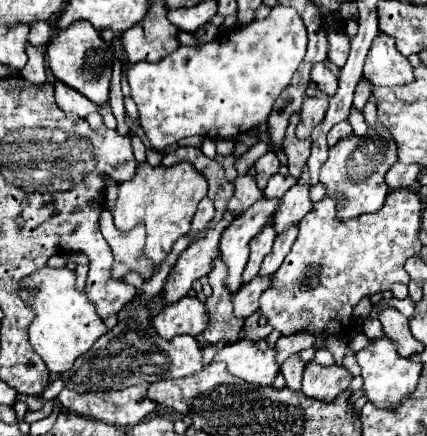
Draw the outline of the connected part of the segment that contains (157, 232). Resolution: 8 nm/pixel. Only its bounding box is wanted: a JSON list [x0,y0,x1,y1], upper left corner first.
[112,162,208,268]

